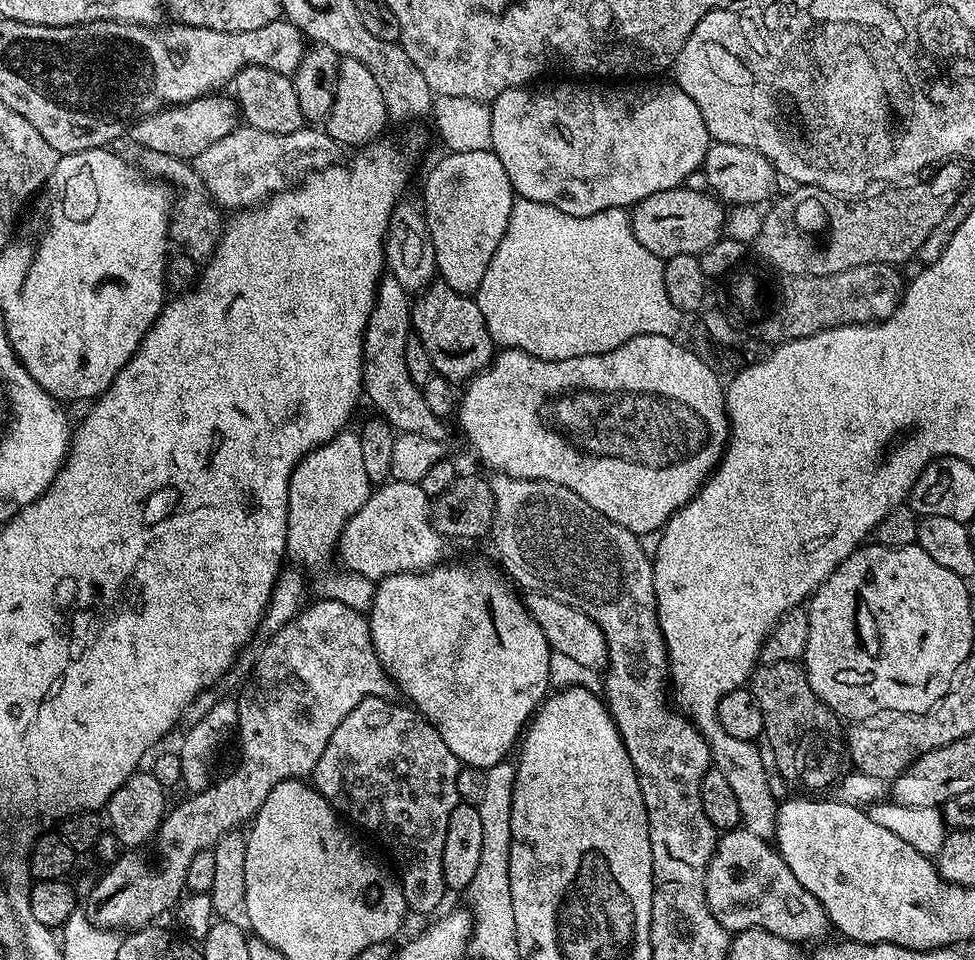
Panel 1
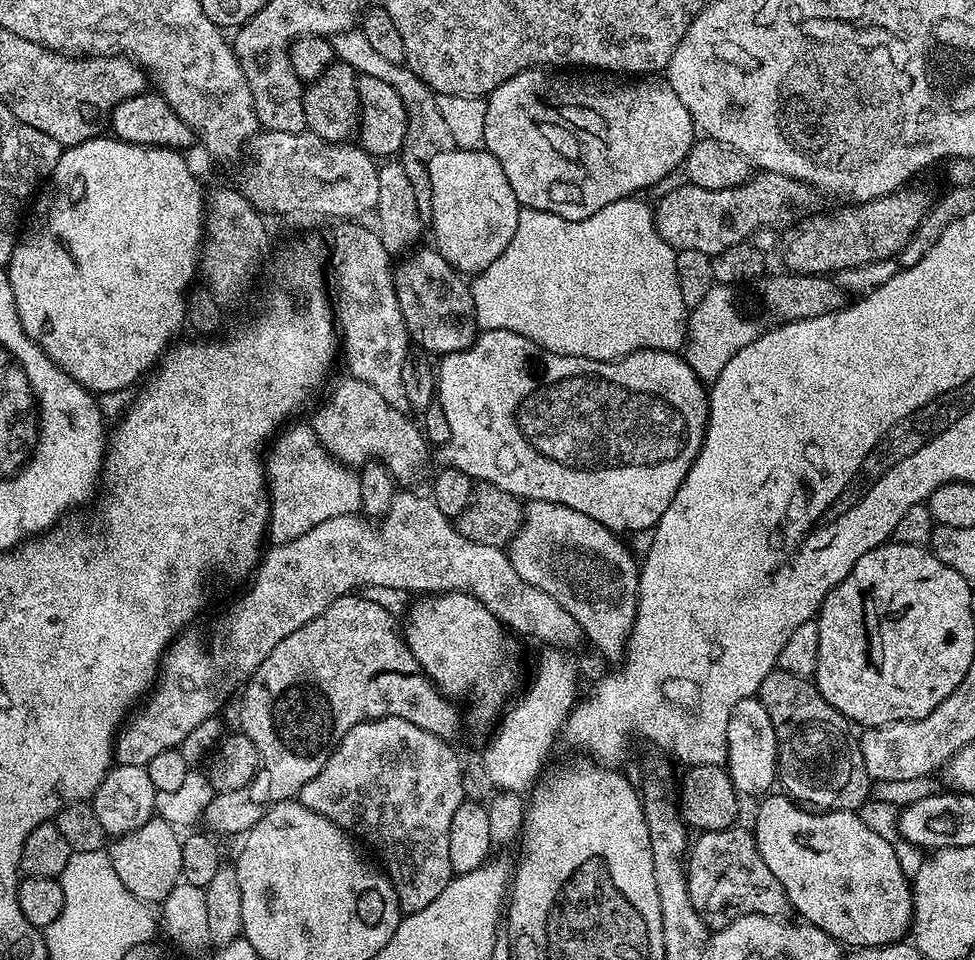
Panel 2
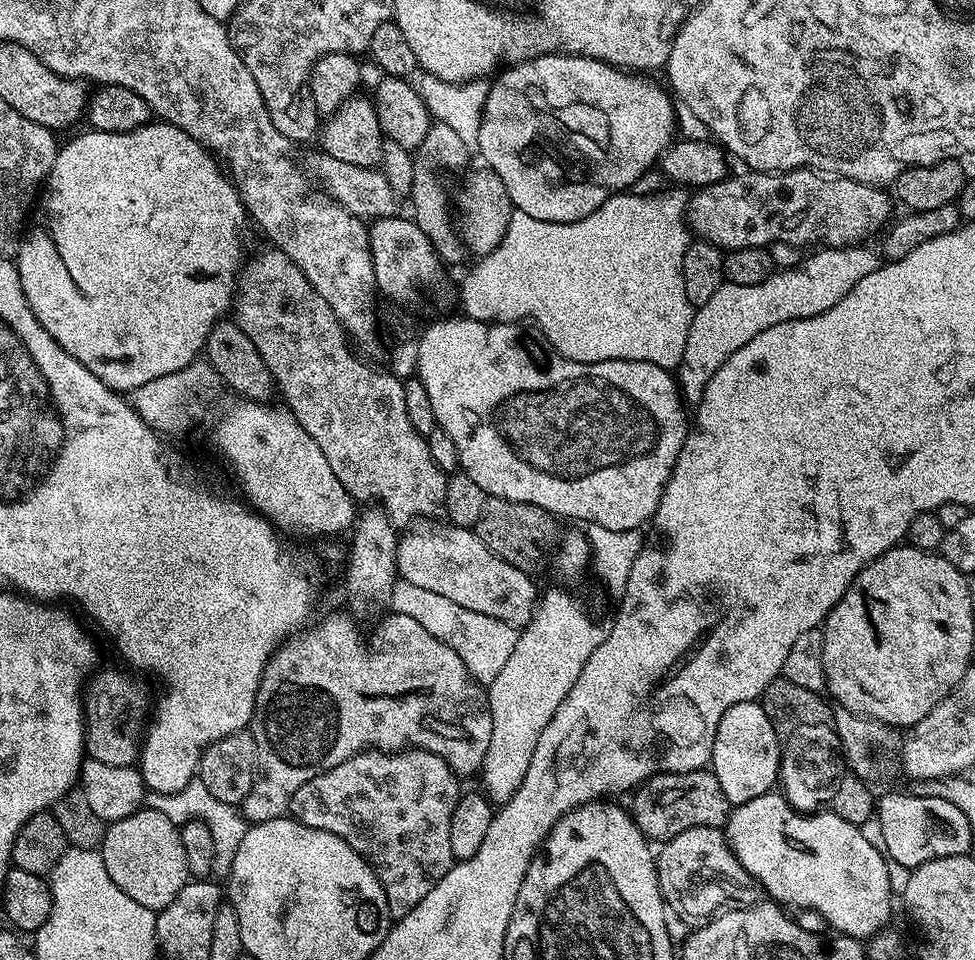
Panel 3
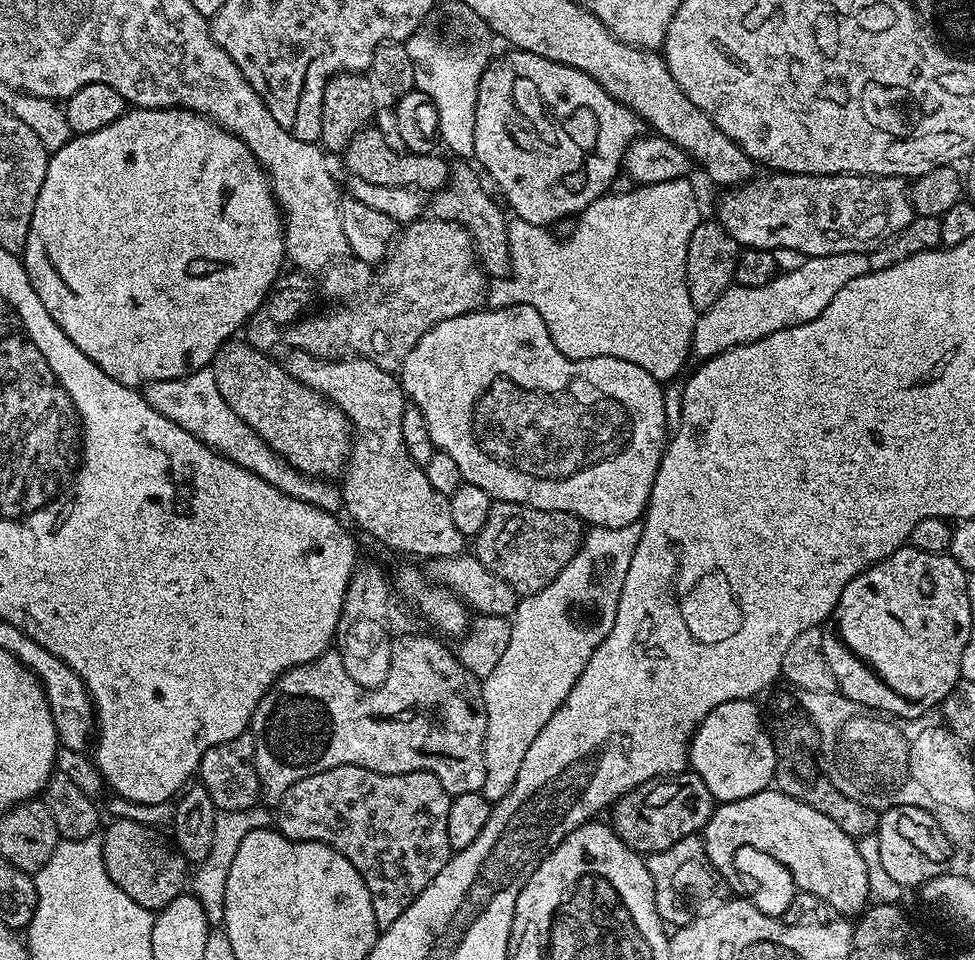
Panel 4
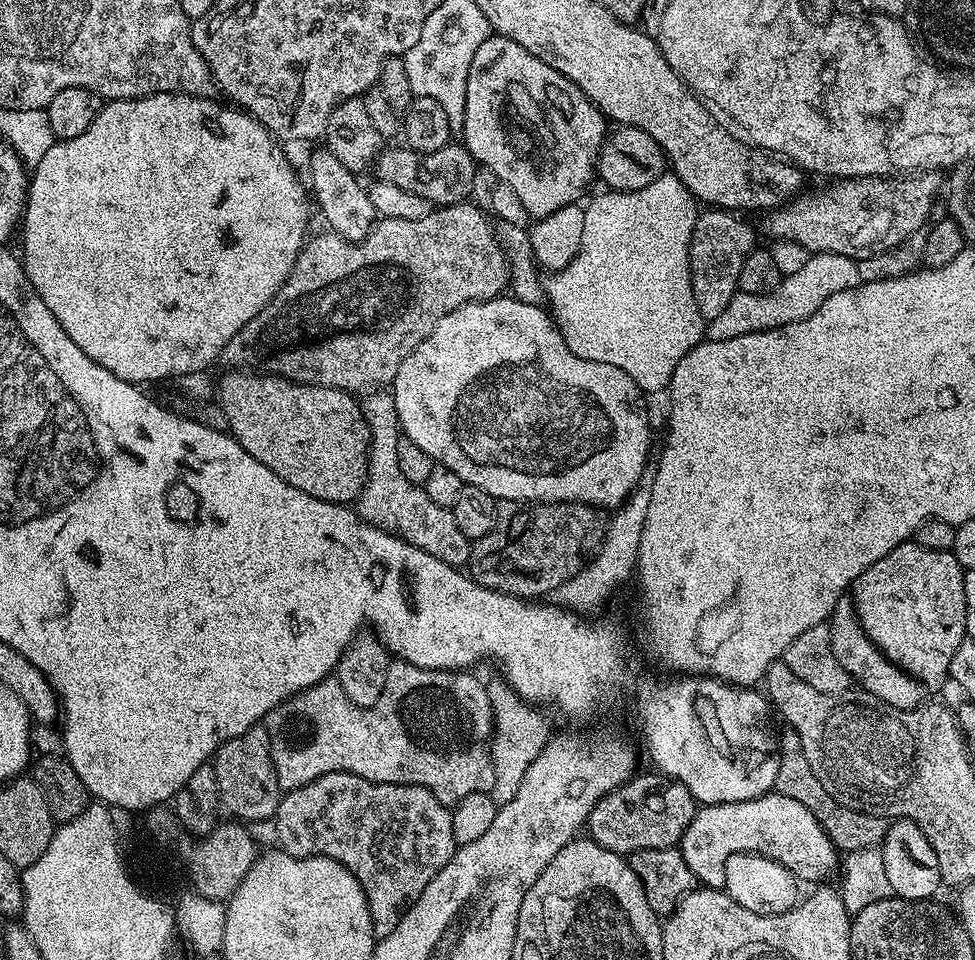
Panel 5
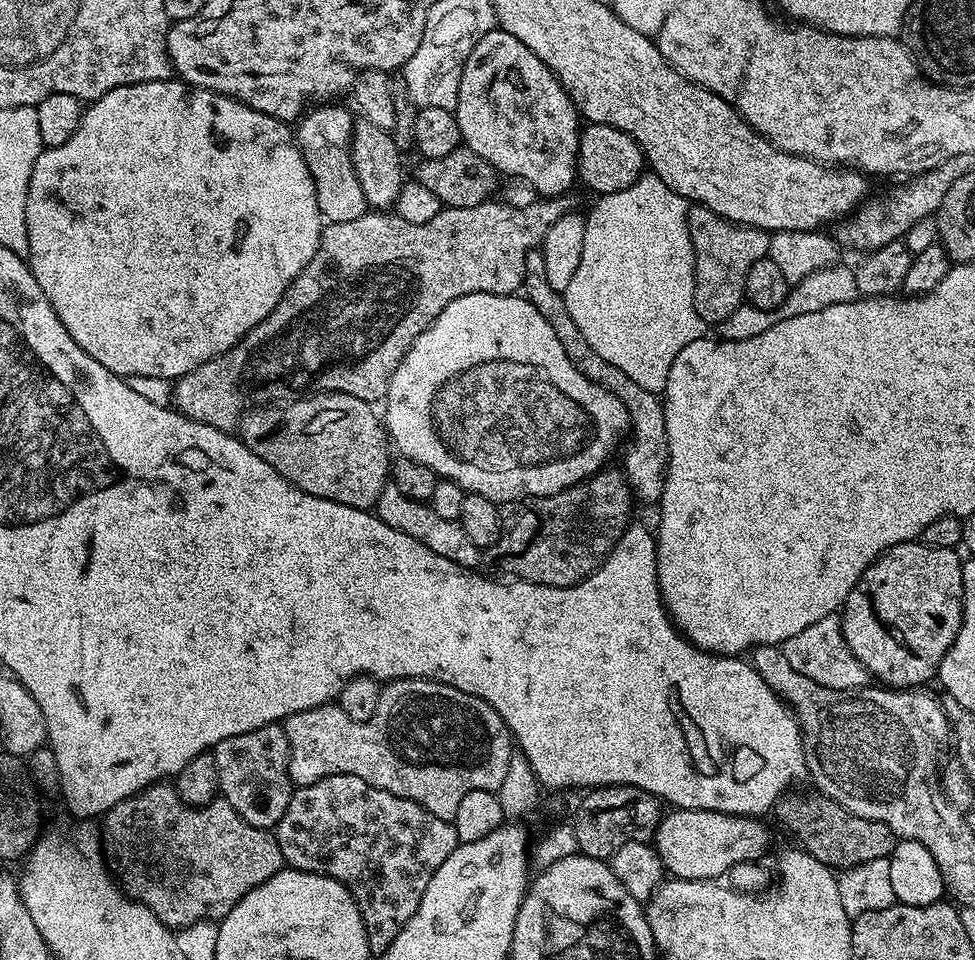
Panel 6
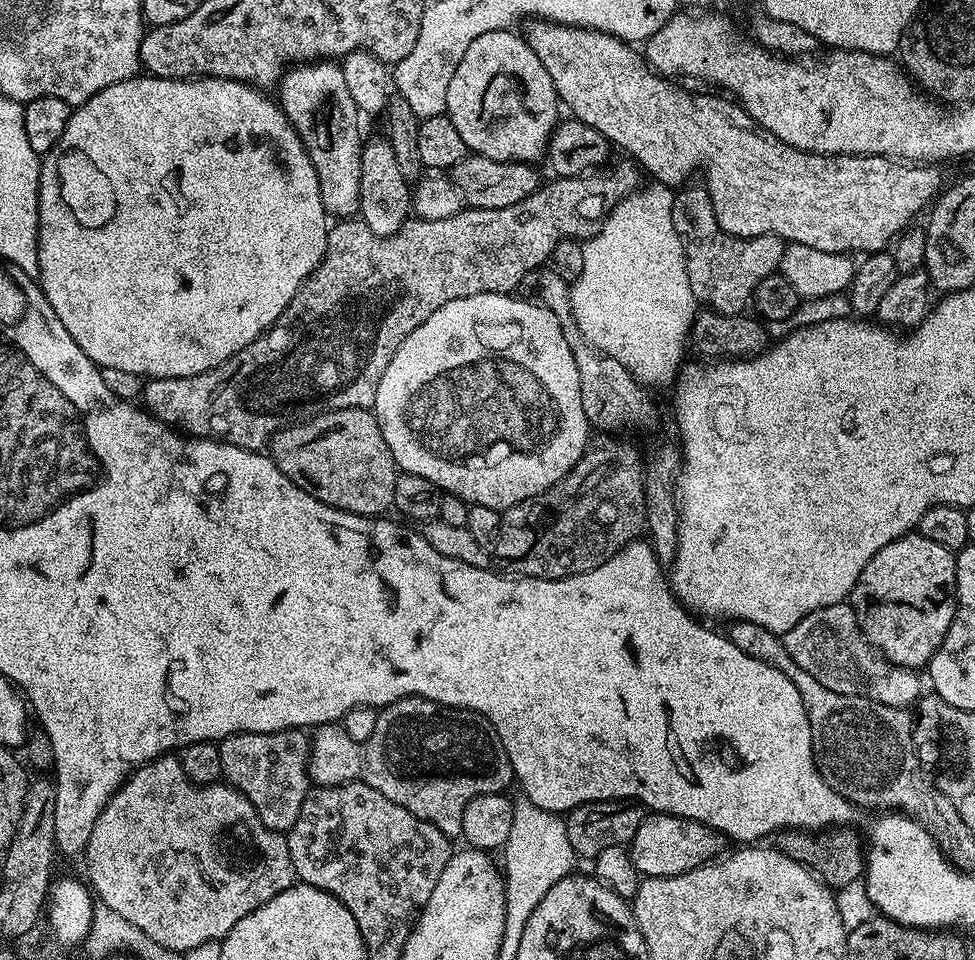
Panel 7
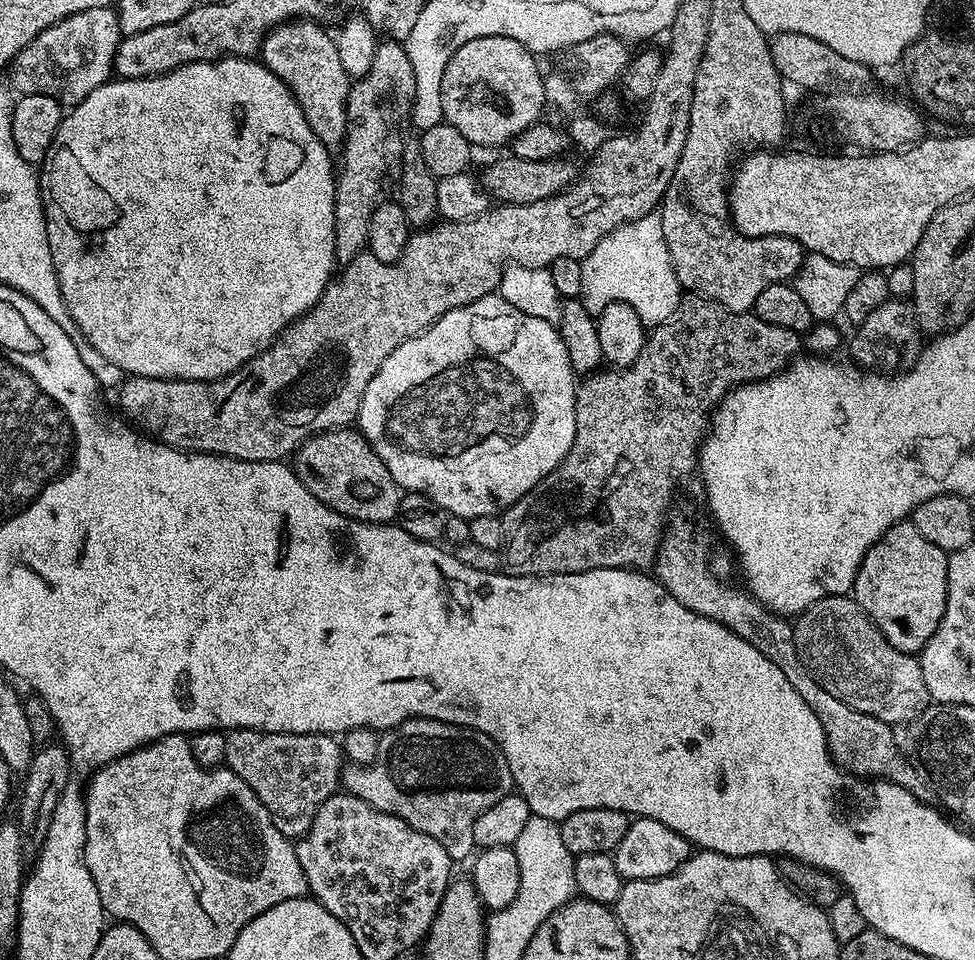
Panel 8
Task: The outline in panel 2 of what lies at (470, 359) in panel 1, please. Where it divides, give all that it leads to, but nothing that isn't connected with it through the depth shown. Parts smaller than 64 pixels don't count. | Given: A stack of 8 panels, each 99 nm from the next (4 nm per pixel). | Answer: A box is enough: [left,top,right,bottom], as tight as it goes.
[395,247,477,356]

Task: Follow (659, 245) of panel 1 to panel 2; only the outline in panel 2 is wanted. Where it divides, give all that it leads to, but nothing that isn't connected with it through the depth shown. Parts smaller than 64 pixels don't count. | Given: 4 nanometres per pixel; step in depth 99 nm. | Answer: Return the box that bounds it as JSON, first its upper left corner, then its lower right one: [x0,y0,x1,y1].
[654,171,813,257]

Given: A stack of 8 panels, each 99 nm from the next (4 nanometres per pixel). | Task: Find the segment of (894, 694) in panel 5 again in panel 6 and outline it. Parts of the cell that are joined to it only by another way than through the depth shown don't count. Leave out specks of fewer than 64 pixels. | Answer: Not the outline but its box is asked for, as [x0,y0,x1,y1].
[838,586,938,690]

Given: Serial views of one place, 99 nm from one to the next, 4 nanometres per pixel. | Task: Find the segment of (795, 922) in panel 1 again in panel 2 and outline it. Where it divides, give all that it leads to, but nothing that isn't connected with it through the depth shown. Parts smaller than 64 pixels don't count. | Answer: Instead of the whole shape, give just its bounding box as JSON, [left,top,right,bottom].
[686,827,790,930]

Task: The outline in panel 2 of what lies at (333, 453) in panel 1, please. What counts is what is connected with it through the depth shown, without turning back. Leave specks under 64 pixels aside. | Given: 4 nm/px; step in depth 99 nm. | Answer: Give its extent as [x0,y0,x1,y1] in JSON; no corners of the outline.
[266,422,360,544]

